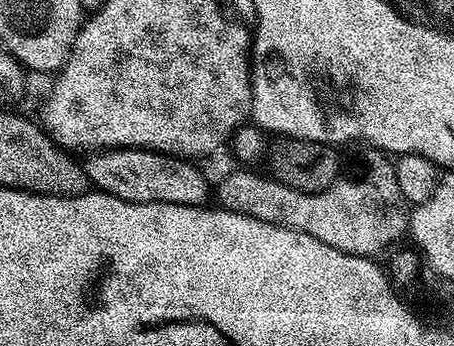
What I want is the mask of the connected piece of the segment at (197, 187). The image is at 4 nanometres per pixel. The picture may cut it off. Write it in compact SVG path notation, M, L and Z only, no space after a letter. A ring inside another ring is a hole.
M109 147L91 152L83 160L84 172L89 184L95 190L104 191L107 195L118 197L122 201L131 203L169 203L170 205L190 205L202 207L210 199L210 183L208 179L195 167L195 162L184 157L164 155L160 151L146 151L142 147Z

